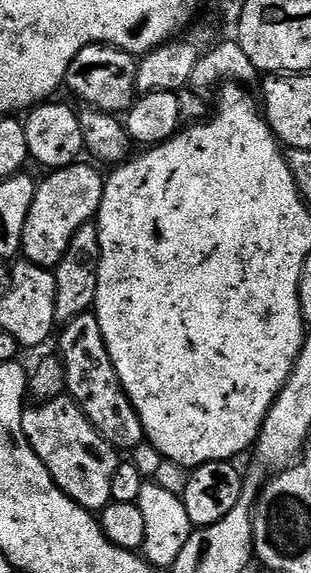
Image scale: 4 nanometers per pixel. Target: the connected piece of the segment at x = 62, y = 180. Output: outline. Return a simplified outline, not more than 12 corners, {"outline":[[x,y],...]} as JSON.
{"outline":[[78,162],[38,183],[20,255],[56,269],[100,210],[106,177]]}

